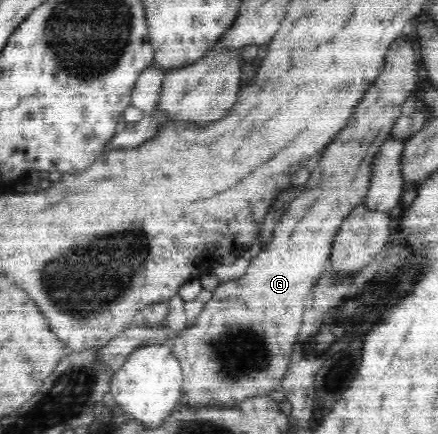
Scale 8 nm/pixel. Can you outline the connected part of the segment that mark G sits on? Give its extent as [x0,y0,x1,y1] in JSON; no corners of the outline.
[171,40,422,407]

